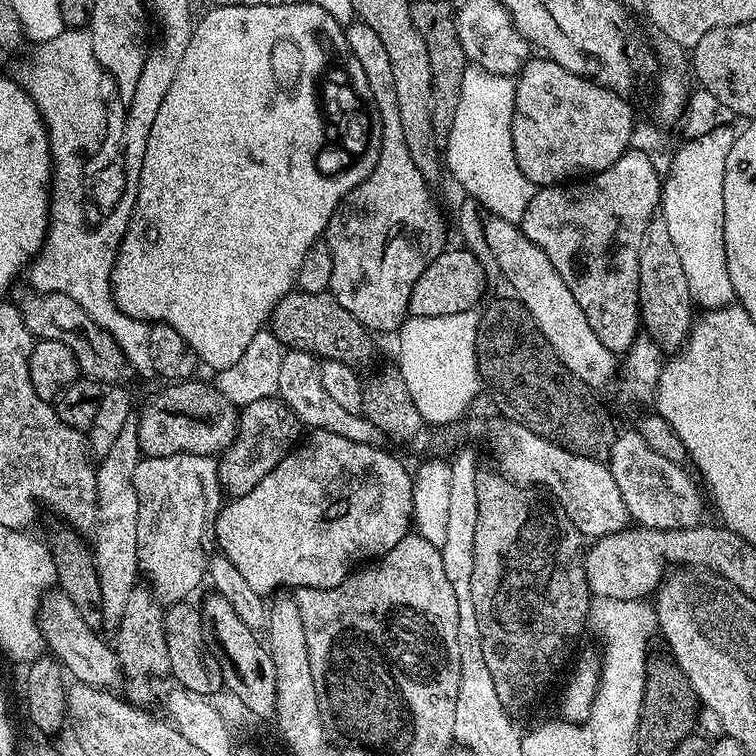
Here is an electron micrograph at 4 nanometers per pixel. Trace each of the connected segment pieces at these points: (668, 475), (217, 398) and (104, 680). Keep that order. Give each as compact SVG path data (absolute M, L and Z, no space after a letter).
M621 431L612 443L606 463L614 474L614 482L618 482L618 490L622 490L622 502L626 502L629 517L639 527L678 530L701 523L703 516L700 515L704 512L701 485L688 477L683 463L662 458L658 450L650 450L639 431Z
M200 378L172 382L160 387L164 388L158 389L141 408L140 405L138 408L138 419L135 425L138 430L140 450L144 456L169 456L189 452L215 457L231 446L236 437L238 408L230 402L230 398L223 396L211 383L203 384Z
M52 590L45 595L41 601L38 623L40 632L44 635L47 651L64 665L65 673L73 681L105 690L119 689L119 684L121 687L125 683L124 671L120 665L120 658L116 655L115 647L108 643L101 648L96 648L100 644L98 638L100 636L82 622L81 615L64 592Z

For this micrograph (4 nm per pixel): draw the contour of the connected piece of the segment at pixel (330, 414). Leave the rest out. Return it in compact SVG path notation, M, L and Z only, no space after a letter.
M285 351L282 371L278 377L278 395L290 406L290 410L294 410L301 425L308 427L309 424L309 429L342 434L342 438L350 438L350 442L381 443L382 433L378 426L374 426L374 422L370 422L363 414L350 414L350 410L338 406L338 402L326 394L320 381L317 357L310 352Z

